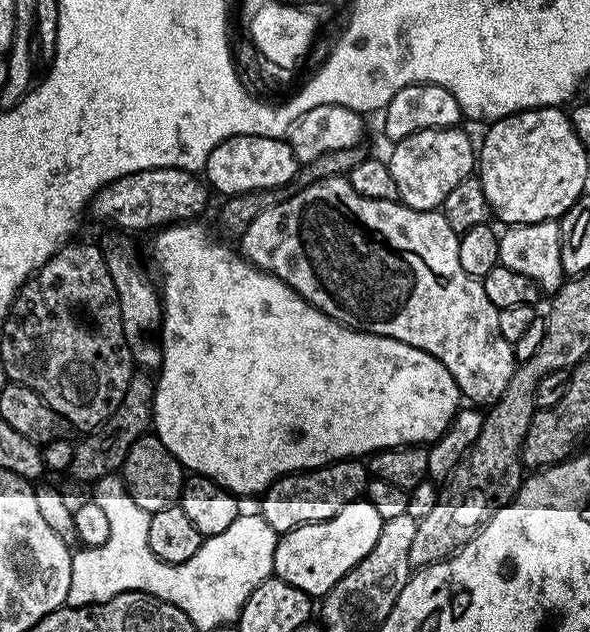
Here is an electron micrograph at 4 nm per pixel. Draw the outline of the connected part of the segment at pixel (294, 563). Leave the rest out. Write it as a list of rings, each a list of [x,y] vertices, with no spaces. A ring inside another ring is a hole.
[[[359,499],[348,503],[348,507],[332,519],[301,525],[281,534],[276,543],[273,576],[284,583],[292,583],[292,587],[304,591],[311,599],[321,599],[347,571],[364,559],[364,555],[368,555],[368,551],[372,551],[372,547],[376,547],[382,522],[376,507],[372,507],[370,501]]]

